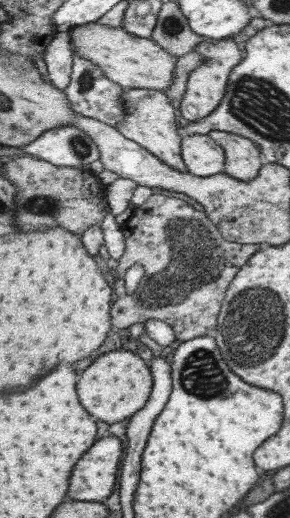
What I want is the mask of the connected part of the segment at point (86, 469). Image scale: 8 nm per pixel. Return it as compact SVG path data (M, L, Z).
M117 436L99 440L99 444L91 448L91 458L85 456L83 460L79 460L75 478L71 478L69 498L87 502L99 502L109 498L119 480L117 474L121 466L121 454L123 446Z

